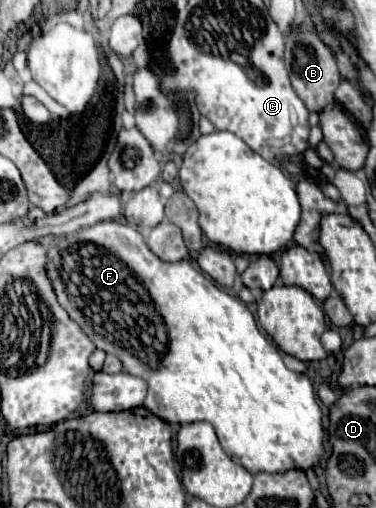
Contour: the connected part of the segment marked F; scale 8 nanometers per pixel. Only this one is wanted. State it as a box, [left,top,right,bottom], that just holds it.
[46,220,324,474]

